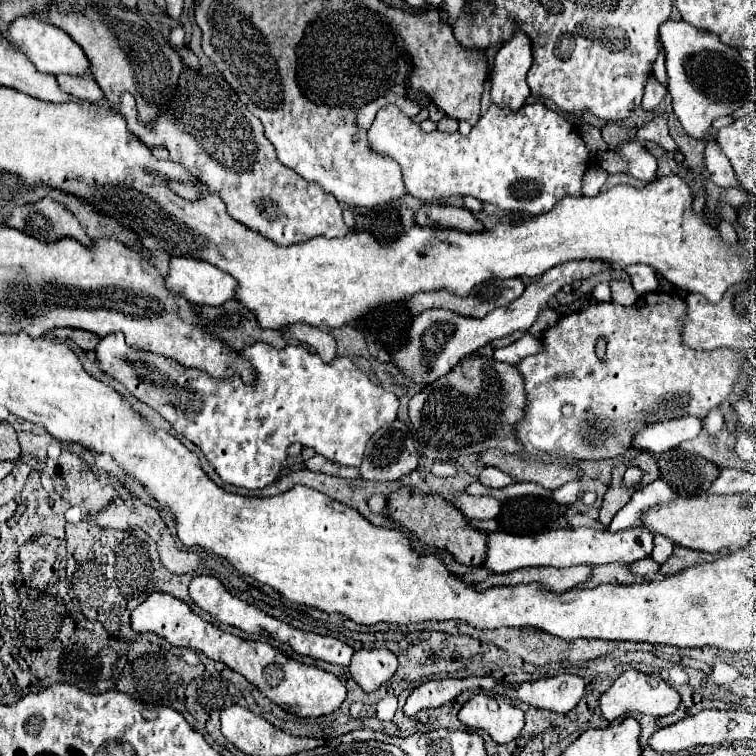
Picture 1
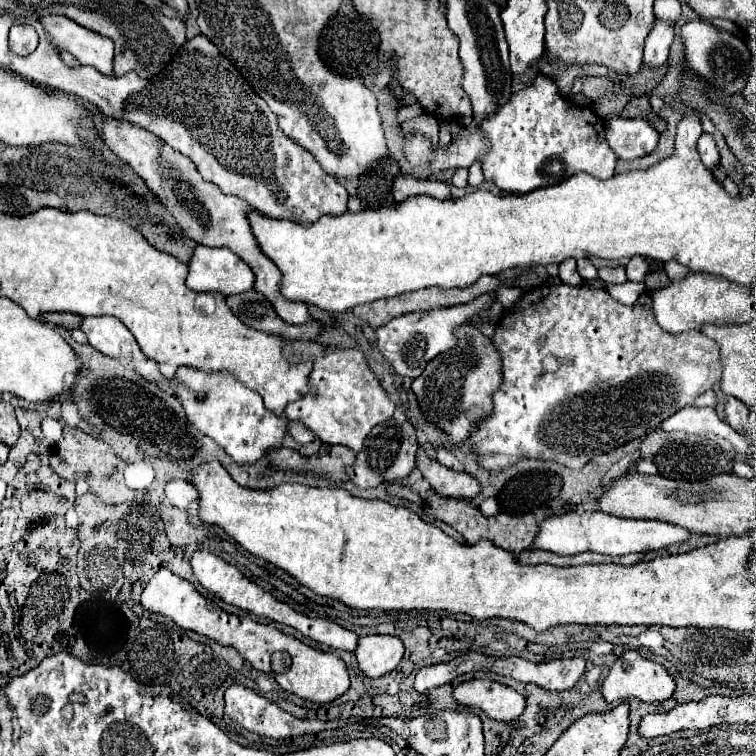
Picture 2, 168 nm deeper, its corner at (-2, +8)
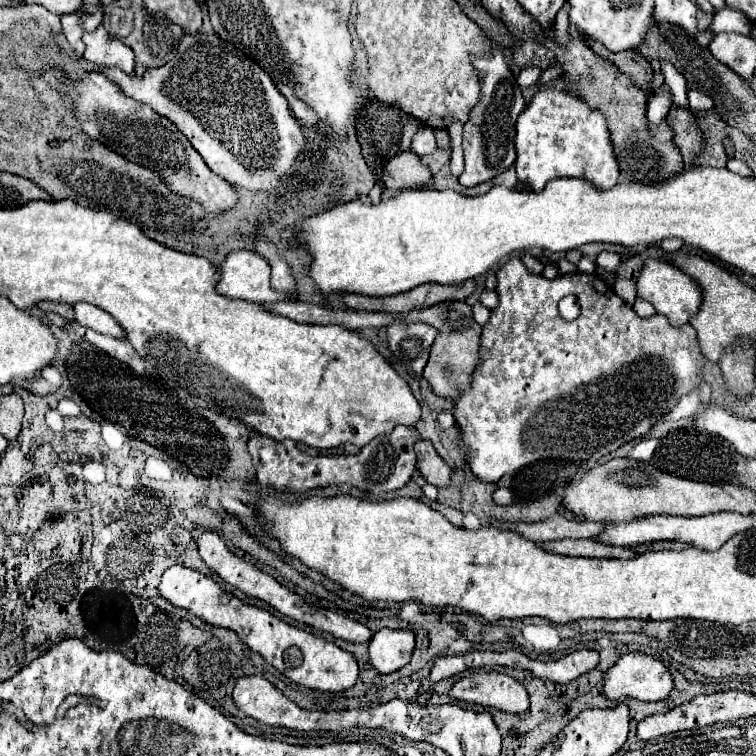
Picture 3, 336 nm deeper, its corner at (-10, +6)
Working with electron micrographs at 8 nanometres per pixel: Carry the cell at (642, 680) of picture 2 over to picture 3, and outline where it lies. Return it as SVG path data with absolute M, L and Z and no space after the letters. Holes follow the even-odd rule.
M630 652L622 656L604 676L604 694L608 700L636 698L644 702L658 702L666 700L672 690L674 690L674 678L668 672L668 668L644 652Z

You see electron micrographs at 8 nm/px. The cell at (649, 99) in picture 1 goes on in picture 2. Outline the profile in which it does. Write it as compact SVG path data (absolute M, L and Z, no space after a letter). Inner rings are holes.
M654 18L652 30L646 38L644 46L644 62L658 68L666 62L670 46L674 42L674 22L666 22L660 18Z

